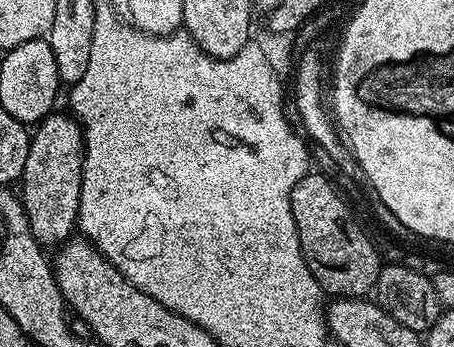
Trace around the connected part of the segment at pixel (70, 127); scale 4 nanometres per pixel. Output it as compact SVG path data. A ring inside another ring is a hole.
M56 111L37 124L29 138L20 196L32 236L45 248L66 243L79 224L83 164L83 130L73 116Z

